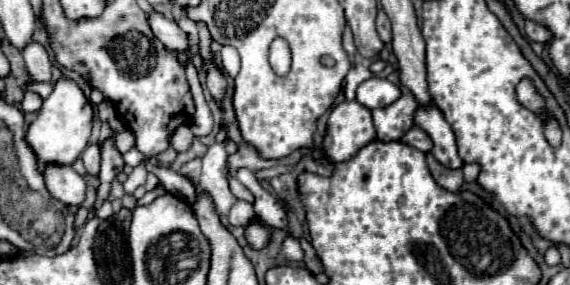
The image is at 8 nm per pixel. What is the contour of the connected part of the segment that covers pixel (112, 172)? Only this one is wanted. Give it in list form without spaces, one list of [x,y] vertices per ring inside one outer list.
[[[114,138],[106,140],[102,146],[102,170],[100,170],[100,188],[98,188],[98,204],[102,204],[108,198],[108,190],[110,190],[110,182],[116,178],[118,172],[122,172],[124,168],[124,160],[122,154],[116,150],[114,146]]]

